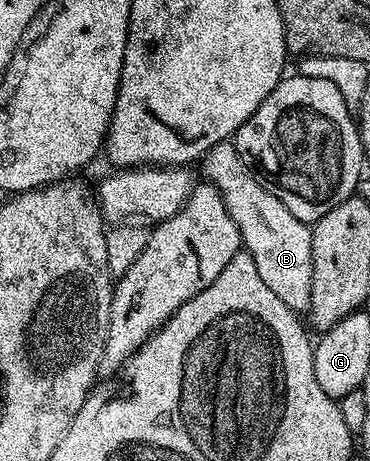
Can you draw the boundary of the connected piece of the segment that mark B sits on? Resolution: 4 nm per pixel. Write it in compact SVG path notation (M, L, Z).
M235 143L214 145L202 157L203 164L203 179L213 184L226 202L226 210L230 210L230 218L234 218L234 226L238 226L240 231L243 251L249 252L254 258L254 266L258 266L262 282L266 282L266 287L277 298L282 298L282 302L286 302L292 312L307 313L310 306L310 282L314 274L311 227L305 221L294 218L294 214L290 214L290 210L286 210L286 206L274 198L272 189L261 183L253 169L242 162Z

